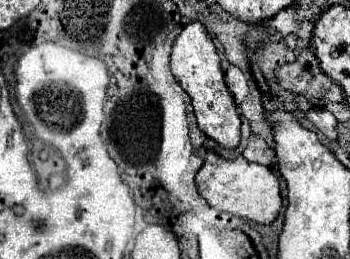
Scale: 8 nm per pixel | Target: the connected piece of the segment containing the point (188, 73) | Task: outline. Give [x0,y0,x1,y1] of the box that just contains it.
[171,20,241,150]

